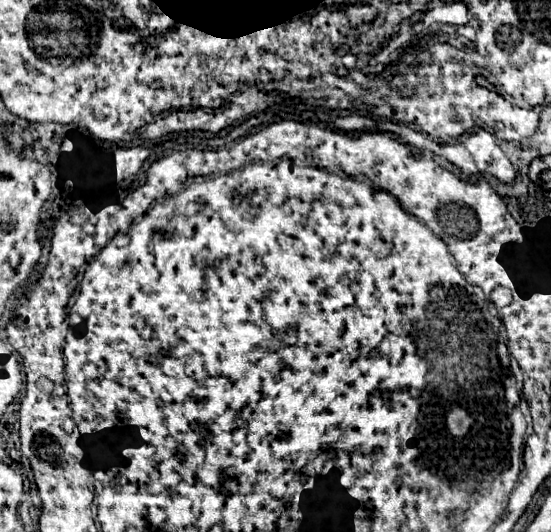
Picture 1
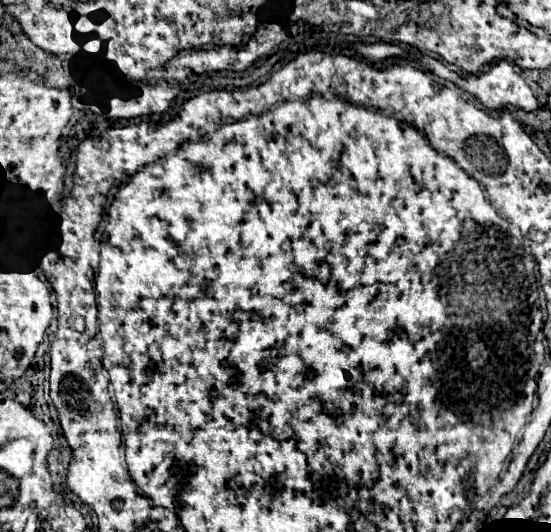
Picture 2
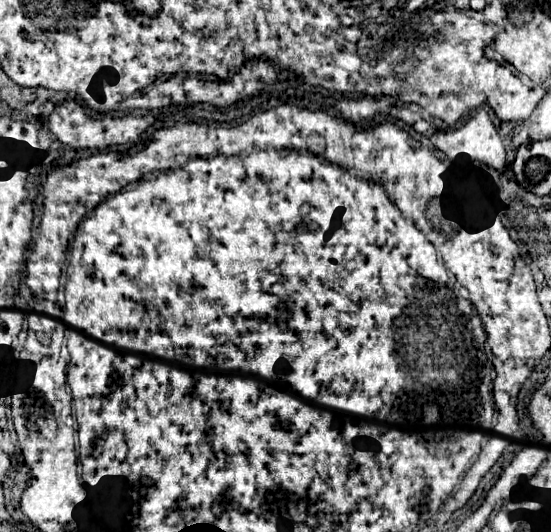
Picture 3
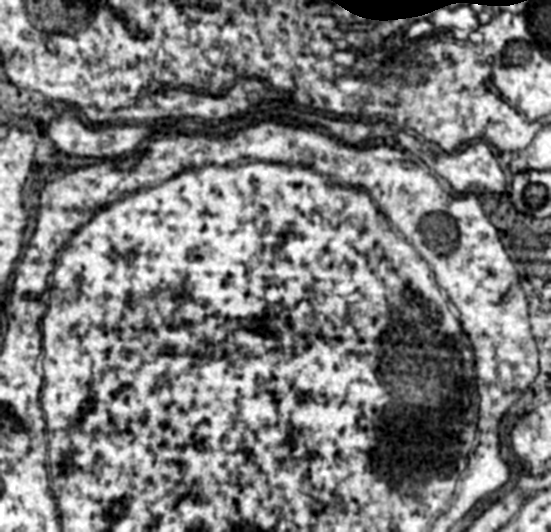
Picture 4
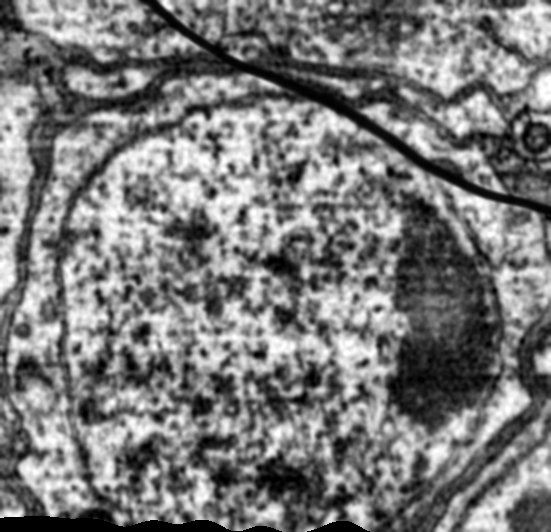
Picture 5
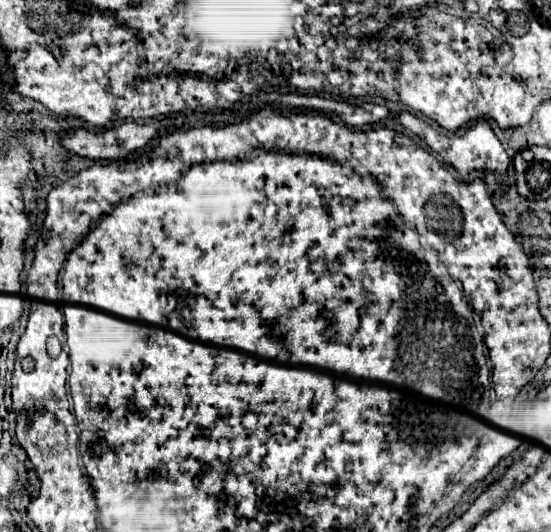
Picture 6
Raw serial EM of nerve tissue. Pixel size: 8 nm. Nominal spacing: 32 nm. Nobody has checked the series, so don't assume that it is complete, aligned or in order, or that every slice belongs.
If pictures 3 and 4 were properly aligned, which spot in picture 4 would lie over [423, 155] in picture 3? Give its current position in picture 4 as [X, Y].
[418, 173]

